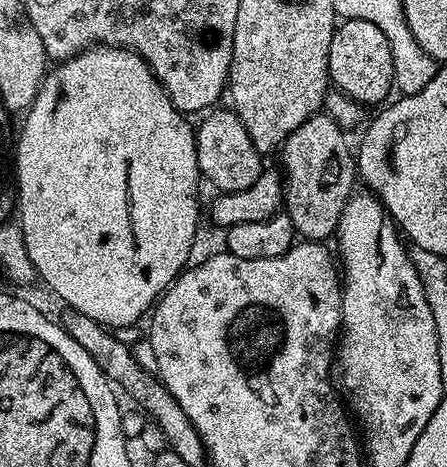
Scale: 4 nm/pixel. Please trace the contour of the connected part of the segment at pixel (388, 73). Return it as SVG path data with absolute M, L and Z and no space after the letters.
M341 20L334 27L331 38L329 78L336 91L345 93L360 106L380 105L388 101L389 92L394 91L393 67L391 46L387 46L387 37L383 35L383 30L378 30L371 22Z

